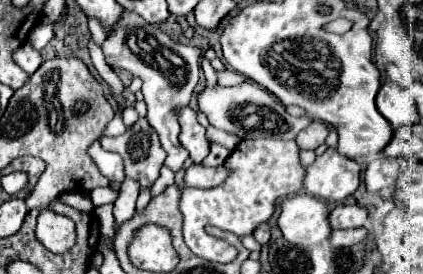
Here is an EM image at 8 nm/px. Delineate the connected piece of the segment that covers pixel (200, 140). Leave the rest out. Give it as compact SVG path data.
M181 107L179 111L179 143L189 151L189 159L199 165L209 155L209 141L205 137L205 127L197 123L195 111L191 107Z

